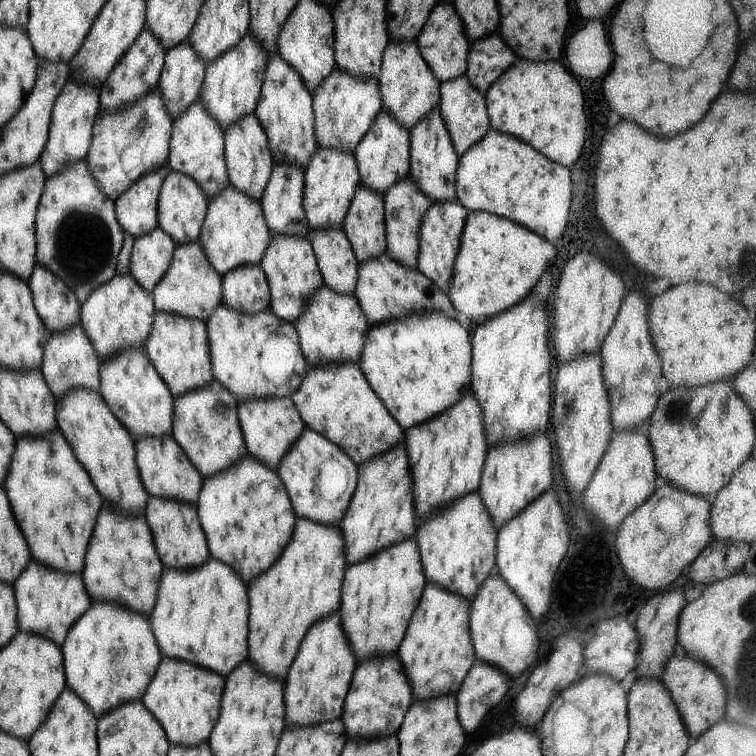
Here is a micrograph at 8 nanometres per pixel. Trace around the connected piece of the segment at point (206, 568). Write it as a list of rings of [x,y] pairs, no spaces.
[[[216,558],[188,570],[165,568],[150,620],[162,656],[192,662],[224,678],[248,658],[248,588],[236,570]]]

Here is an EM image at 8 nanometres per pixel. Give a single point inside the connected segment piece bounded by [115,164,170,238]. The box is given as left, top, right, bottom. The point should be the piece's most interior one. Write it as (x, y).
(137, 209)

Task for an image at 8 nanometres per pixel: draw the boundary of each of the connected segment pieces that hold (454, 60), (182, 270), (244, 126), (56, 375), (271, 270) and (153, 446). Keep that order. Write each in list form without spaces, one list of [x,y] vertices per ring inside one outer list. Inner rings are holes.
[[[439,2],[433,7],[416,41],[420,47],[420,54],[424,58],[424,62],[428,64],[429,69],[432,70],[434,76],[440,82],[454,80],[465,75],[468,68],[468,53],[471,41],[466,36],[464,22],[458,16],[453,3]]]
[[[200,239],[190,244],[177,244],[164,278],[160,279],[151,292],[155,311],[182,314],[184,318],[197,318],[206,322],[212,316],[212,312],[222,304],[222,279],[223,276],[220,276],[208,262],[208,256],[200,246]]]
[[[255,112],[236,120],[232,126],[228,126],[228,130],[225,130],[225,159],[229,184],[240,194],[248,194],[254,200],[261,200],[275,162],[268,146],[268,138]]]
[[[81,324],[70,326],[64,332],[50,333],[48,342],[44,344],[44,360],[42,360],[42,376],[54,398],[64,398],[68,390],[100,390],[100,360],[91,345],[90,338]]]
[[[271,235],[272,242],[268,244],[266,252],[260,261],[260,266],[266,274],[271,290],[269,310],[276,314],[276,318],[294,324],[304,310],[304,302],[312,298],[316,288],[325,285],[318,261],[312,245],[306,238],[296,236]]]
[[[168,434],[166,438],[137,438],[134,448],[138,472],[140,472],[144,490],[149,496],[198,504],[203,475],[189,461],[184,449],[176,442],[172,434]]]

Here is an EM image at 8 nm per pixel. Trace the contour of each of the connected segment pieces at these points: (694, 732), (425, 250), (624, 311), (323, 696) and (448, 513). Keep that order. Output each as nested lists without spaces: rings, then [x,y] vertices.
[[[679,647],[670,656],[661,681],[669,690],[692,740],[700,738],[706,730],[710,730],[716,722],[725,718],[727,692],[724,680],[720,678],[720,674],[716,674],[716,670],[712,670],[711,666],[706,666],[704,662],[696,662],[690,654],[686,654]]]
[[[456,199],[454,202],[435,202],[428,208],[422,226],[420,226],[420,252],[418,257],[418,269],[424,276],[427,276],[445,293],[452,286],[454,276],[454,263],[460,248],[460,236],[467,219],[469,210],[462,206]]]
[[[630,292],[623,298],[614,326],[602,343],[602,372],[604,386],[612,407],[611,421],[614,431],[634,430],[654,412],[661,394],[671,386],[664,378],[660,356],[652,346],[648,332],[648,302],[644,292]]]
[[[332,612],[330,616],[320,618],[308,630],[304,636],[304,642],[300,644],[300,650],[290,666],[284,686],[284,706],[286,706],[286,728],[290,726],[316,726],[321,722],[332,722],[342,716],[346,695],[351,685],[351,680],[356,670],[358,658],[352,654],[352,648],[348,646],[348,636],[344,634],[344,628],[340,626],[340,612]]]
[[[478,491],[466,494],[450,506],[444,506],[444,510],[436,510],[436,514],[424,518],[417,525],[415,537],[427,582],[469,601],[476,598],[480,584],[496,569],[498,531]]]

